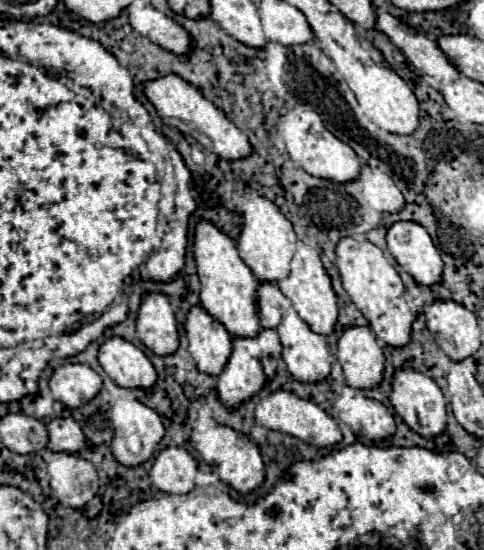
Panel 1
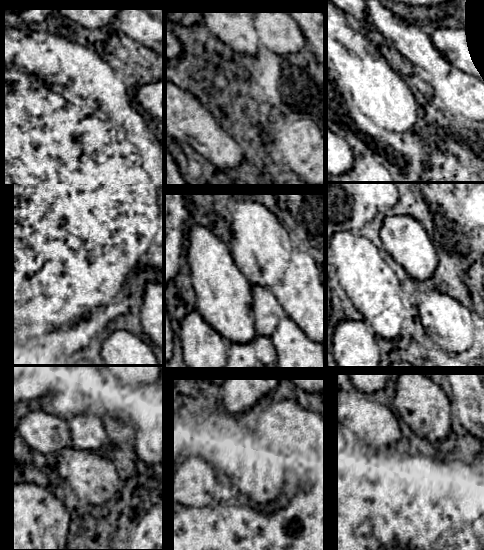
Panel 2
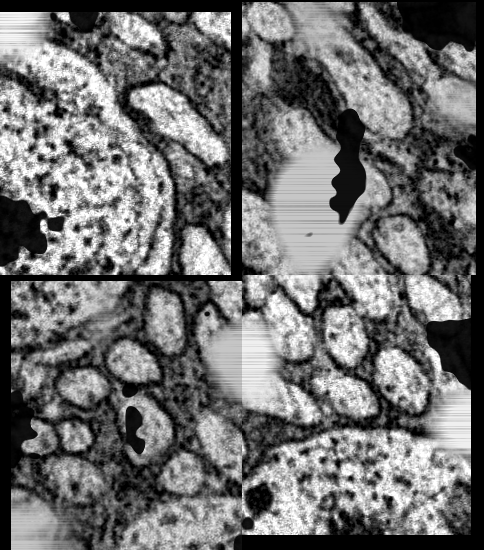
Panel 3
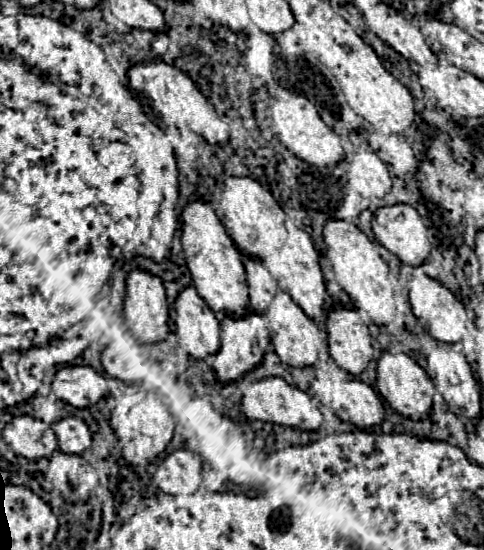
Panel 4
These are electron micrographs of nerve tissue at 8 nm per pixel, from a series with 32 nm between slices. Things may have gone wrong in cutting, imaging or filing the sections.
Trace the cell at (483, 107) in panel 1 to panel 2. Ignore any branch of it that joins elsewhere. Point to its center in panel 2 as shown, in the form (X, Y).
(468, 95)

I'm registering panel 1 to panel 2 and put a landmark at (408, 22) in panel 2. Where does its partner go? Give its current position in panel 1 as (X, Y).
(412, 27)

